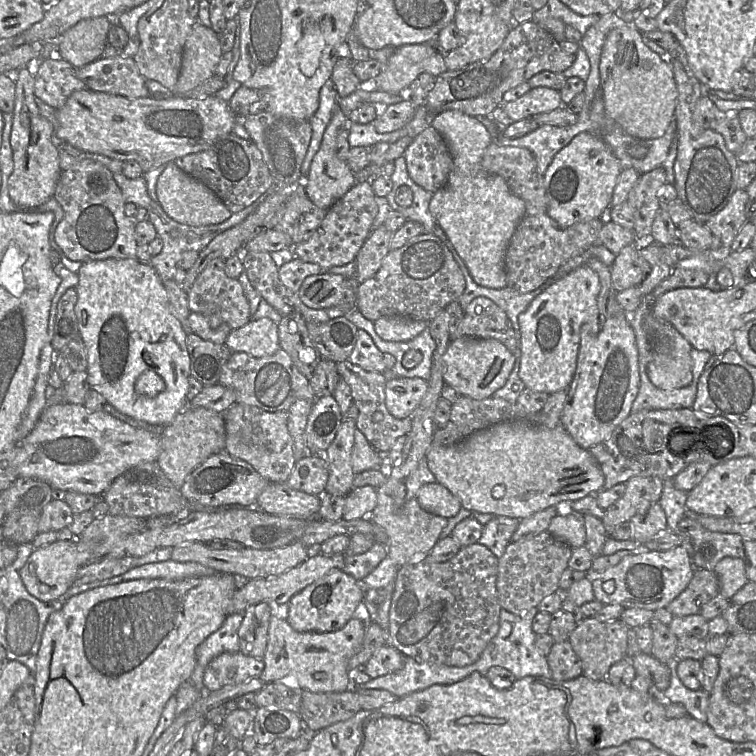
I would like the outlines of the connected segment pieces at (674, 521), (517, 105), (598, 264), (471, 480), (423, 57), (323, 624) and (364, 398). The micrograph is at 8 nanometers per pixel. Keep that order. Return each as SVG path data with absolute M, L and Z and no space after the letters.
M663 479L663 481L664 481L663 482L663 490L662 490L662 494L661 494L661 497L660 497L658 503L661 505L661 507L663 508L663 510L665 512L665 515L666 515L667 530L675 533L676 535L678 535L681 538L681 546L687 550L689 557L690 557L690 561L691 561L691 556L693 554L692 543L689 539L689 536L686 533L681 532L678 528L679 522L686 515L685 504L686 504L686 500L688 497L688 492L676 489L674 486L673 479Z
M536 87L515 101L503 103L502 108L513 122L517 122L551 112L562 105L559 91L548 87Z
M591 258L587 265L597 273L600 280L600 292L597 302L601 329L607 319L626 316L626 312L616 301L617 291L613 287L611 268L597 258Z
M504 421L478 430L451 445L432 445L426 454L436 482L455 495L462 507L494 516L523 519L560 502L573 502L603 489L604 475L588 449L581 448L562 425L555 428L527 422Z
M432 43L406 44L395 49L386 65L382 65L381 72L373 80L372 86L375 89L390 94L406 94L409 85L421 73L428 73L438 77L447 71L445 54Z
M333 569L322 578L305 587L301 592L295 594L288 602L285 611L283 611L283 618L298 632L333 632L340 630L350 619L356 617L357 611L361 609L364 601L365 590L361 582L351 575L341 569Z
M349 360L336 364L337 372L341 378L350 386L354 404L358 408L356 428L363 433L371 446L379 453L386 455L397 438L407 436L412 427L411 417L398 419L392 416L385 405L385 386L390 378L386 371L384 373L368 372L354 365Z

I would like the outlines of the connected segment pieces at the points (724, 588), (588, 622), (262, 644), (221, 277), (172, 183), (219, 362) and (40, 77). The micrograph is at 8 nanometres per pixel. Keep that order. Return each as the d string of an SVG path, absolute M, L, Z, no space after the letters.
M725 557L715 566L713 571L719 581L719 595L731 599L749 580L745 563L740 558Z
M595 617L581 620L569 637L569 642L582 662L583 675L591 680L604 680L612 665L627 657L627 635L630 627L621 620L601 622Z
M268 602L249 606L238 630L240 652L246 656L262 659L264 657L271 616L277 612Z
M222 258L213 259L198 275L187 292L188 306L191 312L205 316L212 328L217 328L224 322L234 330L252 320L252 315L241 283L238 279L230 278L226 275L225 261Z
M174 162L165 165L156 184L157 202L165 213L178 223L207 226L227 220L232 213L220 198L201 181L183 172Z
M187 333L187 351L191 361L191 375L204 387L217 385L224 365L233 351L225 343L215 344L200 338L195 333Z
M56 55L35 64L34 78L35 96L56 110L75 91L89 89L77 77L77 68Z

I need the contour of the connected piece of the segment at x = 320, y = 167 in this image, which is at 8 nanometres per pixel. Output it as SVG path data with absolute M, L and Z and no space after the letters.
M338 108L323 134L319 150L314 156L309 172L304 178L304 189L309 199L319 208L328 210L336 201L346 194L356 183L356 174L351 171L346 161L337 156L337 137L348 127L347 115Z

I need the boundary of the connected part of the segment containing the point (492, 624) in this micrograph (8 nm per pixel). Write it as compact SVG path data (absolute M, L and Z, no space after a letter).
M479 543L461 547L459 552L446 562L431 562L429 556L427 556L418 562L407 563L399 567L389 610L389 644L400 651L405 657L411 657L417 662L455 667L464 667L476 662L499 630L500 611L502 608L498 603L497 576L498 558L486 546Z

